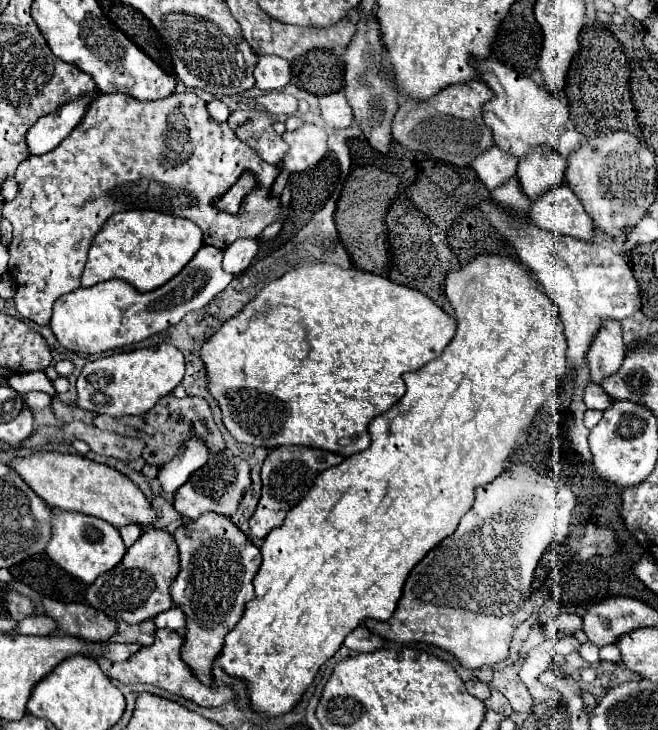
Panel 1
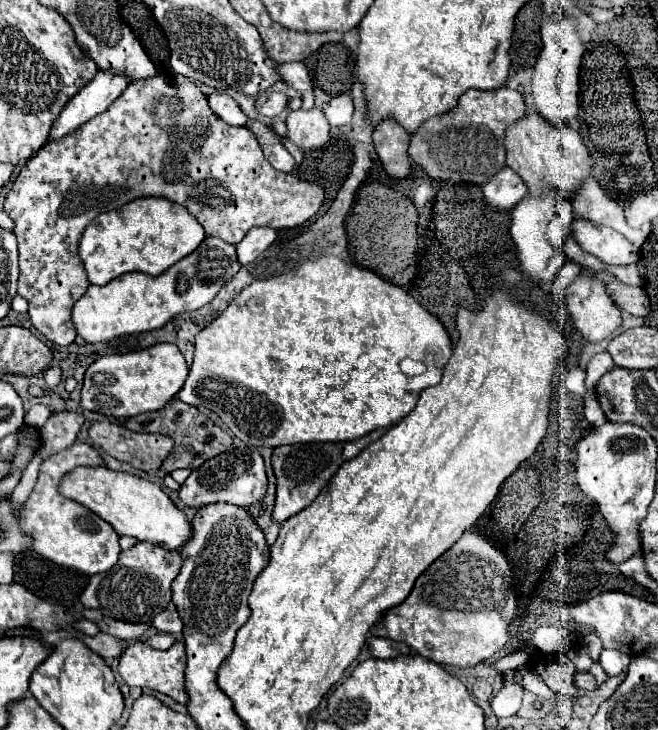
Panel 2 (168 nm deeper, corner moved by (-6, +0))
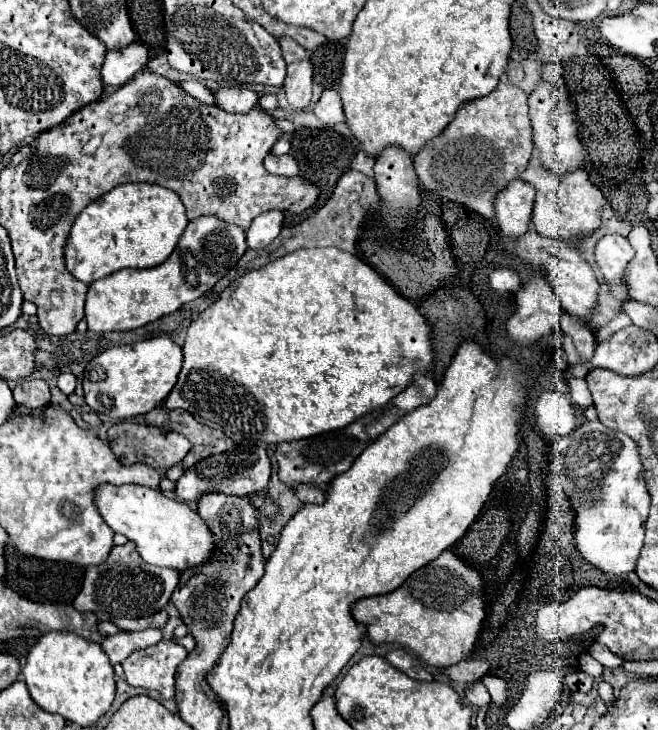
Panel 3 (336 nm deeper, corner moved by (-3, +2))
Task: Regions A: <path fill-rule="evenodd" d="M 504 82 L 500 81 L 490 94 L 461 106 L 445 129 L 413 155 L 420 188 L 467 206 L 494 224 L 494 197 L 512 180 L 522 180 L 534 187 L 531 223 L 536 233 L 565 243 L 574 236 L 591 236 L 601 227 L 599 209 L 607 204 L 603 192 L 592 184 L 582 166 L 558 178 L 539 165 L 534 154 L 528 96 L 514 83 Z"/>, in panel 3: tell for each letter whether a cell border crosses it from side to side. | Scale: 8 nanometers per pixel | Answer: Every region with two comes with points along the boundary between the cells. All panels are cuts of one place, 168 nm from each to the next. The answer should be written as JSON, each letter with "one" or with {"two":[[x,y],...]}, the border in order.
{"A":{"two":[[533,153],[525,167],[516,176],[517,178]]}}

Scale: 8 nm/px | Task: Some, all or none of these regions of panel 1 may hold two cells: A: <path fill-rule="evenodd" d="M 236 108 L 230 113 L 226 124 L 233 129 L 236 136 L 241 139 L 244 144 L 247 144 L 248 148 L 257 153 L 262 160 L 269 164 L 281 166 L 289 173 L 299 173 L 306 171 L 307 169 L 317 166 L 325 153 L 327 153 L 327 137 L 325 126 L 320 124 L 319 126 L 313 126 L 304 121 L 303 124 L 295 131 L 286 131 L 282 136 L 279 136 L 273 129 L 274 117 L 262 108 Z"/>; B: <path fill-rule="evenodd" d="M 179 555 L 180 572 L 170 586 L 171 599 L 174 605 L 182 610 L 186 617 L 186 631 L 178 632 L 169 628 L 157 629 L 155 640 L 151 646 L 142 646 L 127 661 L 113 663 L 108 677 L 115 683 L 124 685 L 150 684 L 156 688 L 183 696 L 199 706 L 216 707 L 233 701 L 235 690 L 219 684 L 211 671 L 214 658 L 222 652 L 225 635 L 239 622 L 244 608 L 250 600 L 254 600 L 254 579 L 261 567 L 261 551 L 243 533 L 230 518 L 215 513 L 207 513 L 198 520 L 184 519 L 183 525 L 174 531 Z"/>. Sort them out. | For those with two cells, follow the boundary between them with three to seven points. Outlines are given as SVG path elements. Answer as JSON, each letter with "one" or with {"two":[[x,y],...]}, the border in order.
{"A":{"two":[[282,136],[287,148],[282,157],[281,165]]},"B":{"two":[[183,632],[184,639],[181,644],[182,659],[205,684],[214,679]]}}

